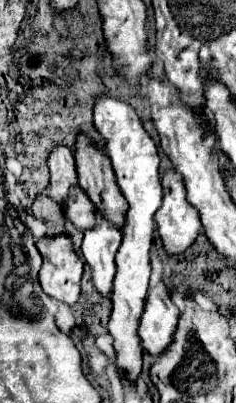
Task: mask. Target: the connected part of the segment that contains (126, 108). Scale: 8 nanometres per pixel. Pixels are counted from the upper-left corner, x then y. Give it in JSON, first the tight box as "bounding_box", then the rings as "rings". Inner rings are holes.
{"bounding_box":[95,95,163,379],"rings":[[[101,95],[95,103],[95,127],[99,129],[101,137],[105,139],[105,151],[113,161],[113,171],[117,177],[117,185],[121,187],[121,193],[125,195],[129,209],[125,215],[125,225],[121,227],[123,241],[115,255],[115,281],[113,281],[113,313],[109,321],[109,333],[113,335],[113,347],[117,353],[117,367],[121,373],[125,373],[127,379],[137,379],[141,373],[141,341],[137,337],[137,325],[139,317],[145,305],[147,289],[149,289],[149,249],[155,233],[155,221],[153,215],[161,205],[163,191],[159,181],[159,155],[153,139],[147,135],[147,131],[141,125],[141,119],[133,111],[131,105],[117,101],[113,97]]]}

